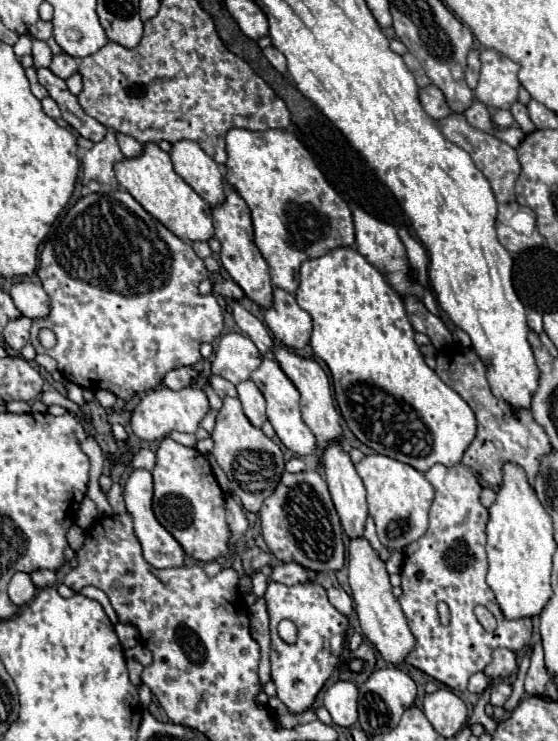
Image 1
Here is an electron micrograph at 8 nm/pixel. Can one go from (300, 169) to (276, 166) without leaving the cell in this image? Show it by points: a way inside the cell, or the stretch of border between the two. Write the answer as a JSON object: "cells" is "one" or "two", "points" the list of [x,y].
{"cells":"one","points":[[288,171]]}

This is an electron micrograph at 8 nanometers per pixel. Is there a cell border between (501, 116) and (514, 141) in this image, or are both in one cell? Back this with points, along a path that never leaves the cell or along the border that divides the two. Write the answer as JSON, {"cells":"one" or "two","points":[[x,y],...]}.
{"cells":"two","points":[[493,124],[496,124],[497,128],[500,129],[510,128],[511,126],[516,125]]}

